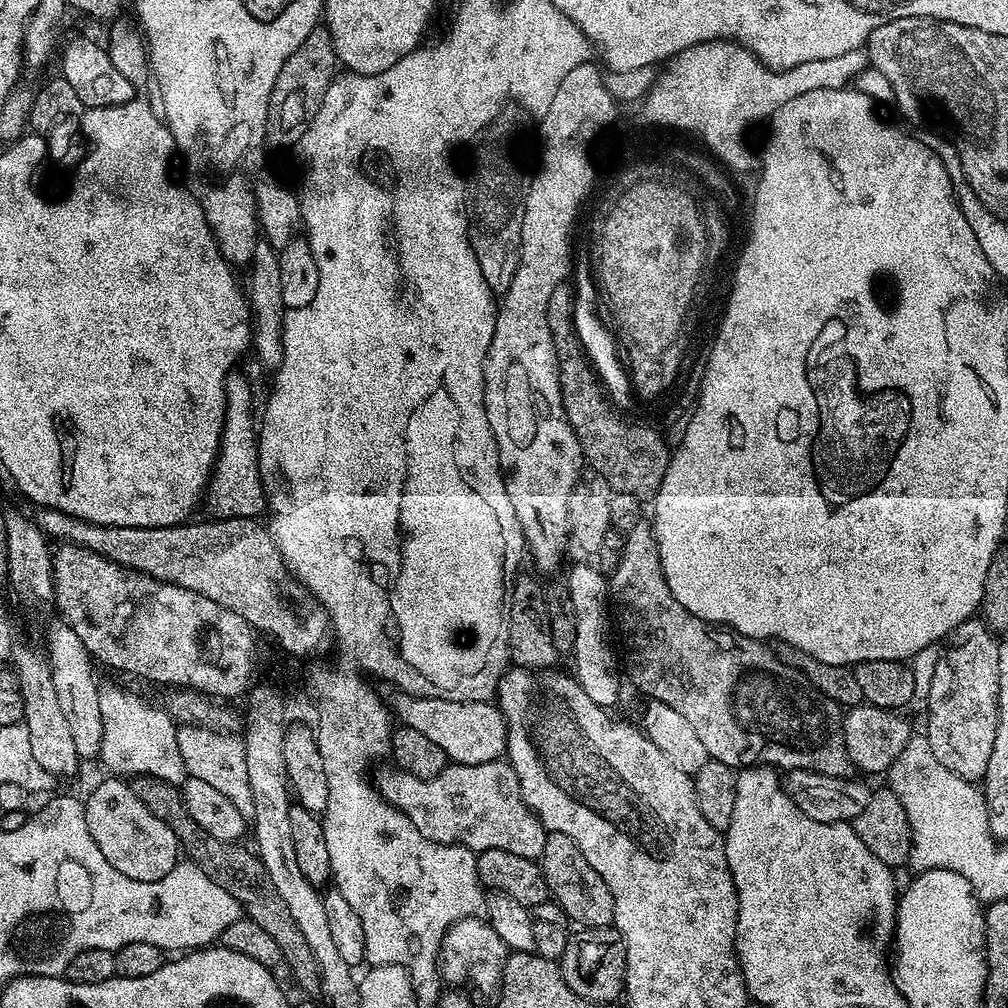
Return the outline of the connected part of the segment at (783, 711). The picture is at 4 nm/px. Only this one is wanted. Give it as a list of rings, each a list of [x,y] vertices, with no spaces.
[[[642,522],[626,533],[617,569],[610,575],[610,604],[628,608],[628,620],[632,620],[632,624],[640,628],[640,636],[644,636],[644,640],[628,640],[628,661],[622,664],[627,679],[629,676],[633,686],[652,696],[648,698],[655,703],[678,710],[678,714],[694,726],[711,759],[733,770],[771,766],[785,773],[810,770],[831,776],[848,776],[853,771],[845,740],[845,713],[840,705],[826,698],[801,672],[783,664],[765,641],[690,614],[690,610],[670,594],[651,523]]]

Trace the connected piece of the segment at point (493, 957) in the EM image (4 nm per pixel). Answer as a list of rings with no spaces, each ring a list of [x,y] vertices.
[[[470,917],[460,920],[444,935],[444,940],[440,944],[440,959],[438,967],[443,983],[448,986],[464,986],[460,984],[469,984],[473,988],[473,993],[481,992],[482,995],[488,996],[497,991],[500,987],[500,981],[504,979],[504,967],[508,961],[510,951],[505,942],[498,938],[487,919]]]

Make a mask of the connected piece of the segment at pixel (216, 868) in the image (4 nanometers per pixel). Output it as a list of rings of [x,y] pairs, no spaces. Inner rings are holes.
[[[136,776],[131,781],[130,787],[133,794],[143,802],[146,810],[154,814],[154,818],[162,818],[170,830],[174,830],[174,838],[178,838],[183,855],[191,863],[198,866],[207,876],[240,903],[241,913],[262,926],[267,934],[274,938],[275,945],[281,951],[283,963],[292,967],[296,980],[305,988],[305,993],[315,993],[320,987],[320,971],[316,965],[314,954],[310,954],[310,946],[306,946],[306,938],[302,938],[302,932],[298,926],[294,926],[294,918],[290,918],[290,910],[286,910],[286,902],[282,902],[282,894],[278,894],[274,882],[270,882],[270,874],[266,874],[266,866],[256,855],[255,851],[248,852],[243,843],[222,842],[206,834],[194,818],[190,818],[190,810],[186,810],[179,787],[163,784],[161,780],[155,780],[153,776]]]

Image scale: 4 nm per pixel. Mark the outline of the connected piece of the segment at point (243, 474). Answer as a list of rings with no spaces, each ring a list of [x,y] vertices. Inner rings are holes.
[[[229,375],[224,389],[228,409],[224,411],[224,429],[220,454],[206,489],[206,504],[216,518],[229,516],[259,517],[266,508],[266,484],[260,475],[258,420],[252,417],[252,388],[244,376]],[[264,483],[264,484],[263,484]]]

